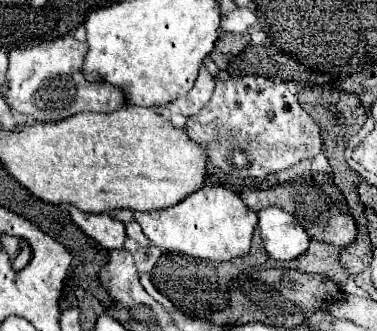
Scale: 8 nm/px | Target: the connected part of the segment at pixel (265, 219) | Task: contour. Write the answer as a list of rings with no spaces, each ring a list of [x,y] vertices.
[[[274,206],[260,210],[258,216],[262,242],[270,258],[280,262],[294,260],[308,250],[310,238],[304,228],[294,220],[294,216]]]

